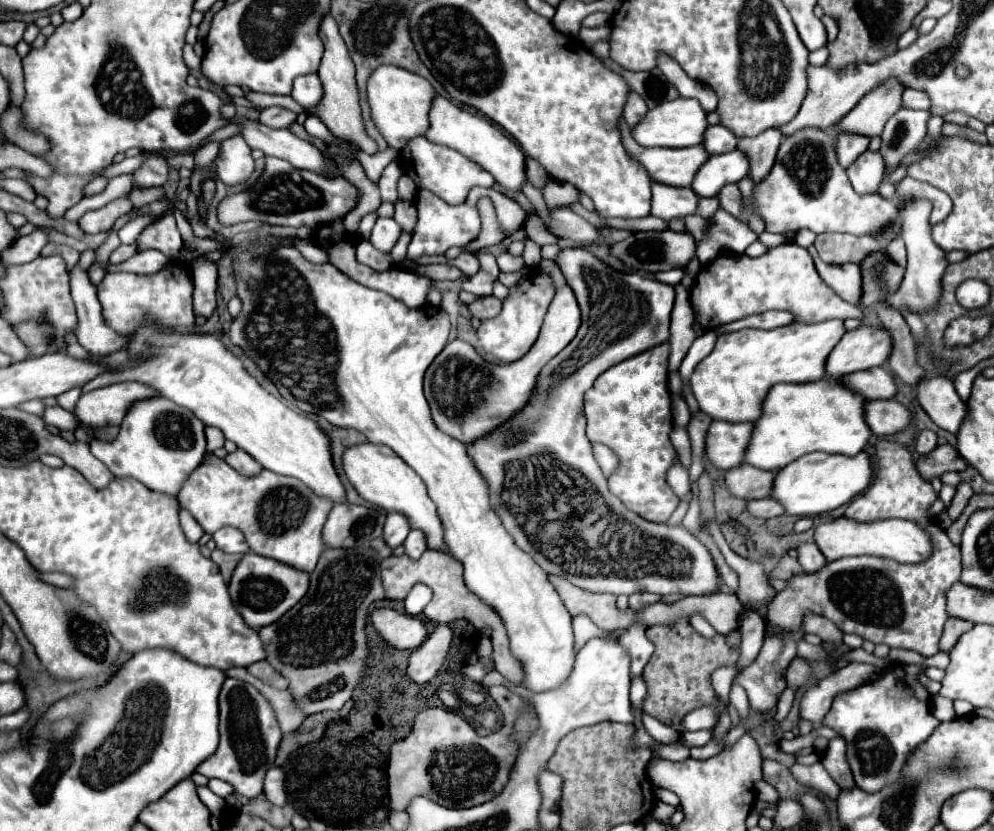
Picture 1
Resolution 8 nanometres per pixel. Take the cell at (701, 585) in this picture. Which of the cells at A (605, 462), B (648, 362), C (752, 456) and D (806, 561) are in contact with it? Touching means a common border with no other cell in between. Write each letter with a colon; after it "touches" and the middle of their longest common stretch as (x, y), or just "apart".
A: touches (597, 462)
B: touches (601, 374)
C: apart
D: apart

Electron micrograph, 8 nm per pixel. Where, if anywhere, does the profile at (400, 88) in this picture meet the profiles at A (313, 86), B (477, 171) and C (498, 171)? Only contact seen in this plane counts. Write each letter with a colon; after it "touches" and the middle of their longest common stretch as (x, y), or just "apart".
A: apart
B: touches (411, 138)
C: touches (428, 115)

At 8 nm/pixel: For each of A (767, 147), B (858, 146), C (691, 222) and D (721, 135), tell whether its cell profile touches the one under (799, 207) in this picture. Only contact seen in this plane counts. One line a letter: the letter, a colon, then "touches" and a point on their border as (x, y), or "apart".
A: touches (774, 162)
B: touches (837, 155)
C: apart
D: apart

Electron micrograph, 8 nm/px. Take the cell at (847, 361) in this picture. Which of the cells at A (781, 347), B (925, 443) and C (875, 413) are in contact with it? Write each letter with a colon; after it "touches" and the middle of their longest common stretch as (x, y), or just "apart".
A: touches (832, 351)
B: apart
C: apart

